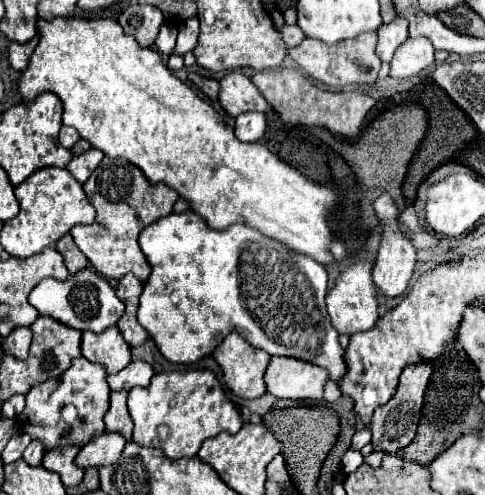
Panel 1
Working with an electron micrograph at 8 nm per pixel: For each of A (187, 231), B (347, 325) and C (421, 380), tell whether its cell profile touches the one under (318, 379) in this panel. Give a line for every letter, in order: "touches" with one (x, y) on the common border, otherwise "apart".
A: touches (306, 361)
B: apart
C: apart

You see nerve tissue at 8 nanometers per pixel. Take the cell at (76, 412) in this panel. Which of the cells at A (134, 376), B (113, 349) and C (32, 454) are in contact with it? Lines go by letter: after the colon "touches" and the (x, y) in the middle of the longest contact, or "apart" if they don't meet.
A: touches (108, 384)
B: touches (96, 362)
C: touches (40, 442)

